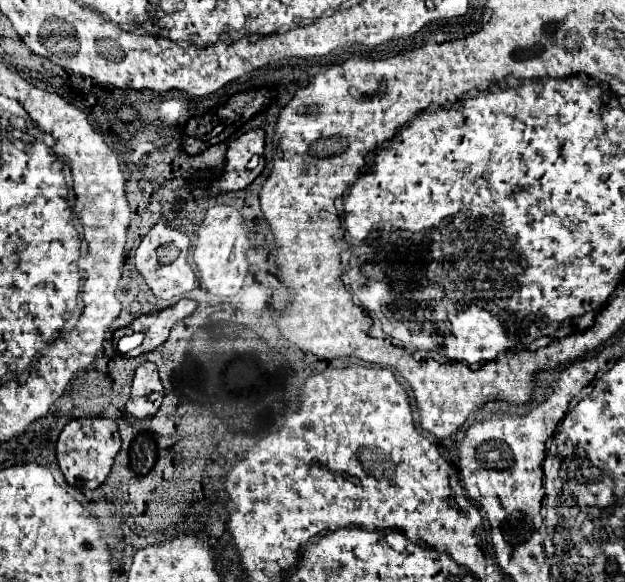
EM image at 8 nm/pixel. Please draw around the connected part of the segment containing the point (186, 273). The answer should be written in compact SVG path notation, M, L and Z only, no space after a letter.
M158 220L148 234L142 238L138 250L136 250L136 268L144 276L150 290L162 298L162 300L174 300L180 298L184 292L192 290L196 286L196 274L188 262L188 250L190 250L190 238L186 232L168 226L166 220Z

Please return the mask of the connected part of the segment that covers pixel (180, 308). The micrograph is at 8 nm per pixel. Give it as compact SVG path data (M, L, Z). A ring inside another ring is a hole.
M182 298L174 306L170 306L170 308L164 308L164 310L154 312L154 314L144 314L140 318L136 318L130 326L116 330L114 332L114 342L118 342L122 336L126 336L130 332L144 332L146 334L144 342L140 344L138 350L130 352L128 356L136 356L136 354L142 354L142 352L150 352L150 350L158 348L162 342L166 342L166 338L170 334L170 328L176 322L184 320L186 316L190 316L196 310L196 306L198 306L196 300Z

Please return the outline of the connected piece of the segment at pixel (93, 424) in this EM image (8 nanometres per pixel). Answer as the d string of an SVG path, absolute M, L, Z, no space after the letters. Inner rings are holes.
M92 416L92 418L70 420L60 432L60 438L56 444L58 466L64 478L68 480L68 484L80 484L82 488L98 488L108 476L112 462L120 450L120 444L122 444L120 432L112 418Z

